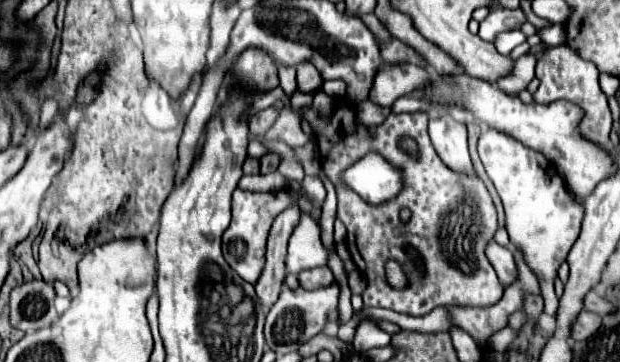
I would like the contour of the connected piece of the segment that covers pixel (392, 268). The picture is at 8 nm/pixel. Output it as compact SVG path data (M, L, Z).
M388 261L386 265L386 271L388 271L388 281L392 287L404 287L406 285L406 275L402 271L402 267L396 263L396 261Z

